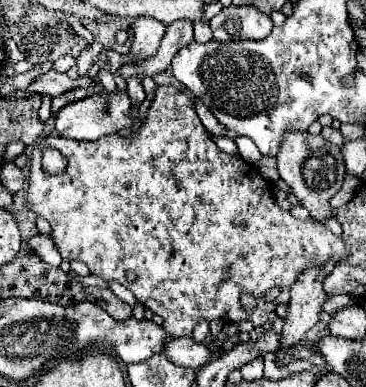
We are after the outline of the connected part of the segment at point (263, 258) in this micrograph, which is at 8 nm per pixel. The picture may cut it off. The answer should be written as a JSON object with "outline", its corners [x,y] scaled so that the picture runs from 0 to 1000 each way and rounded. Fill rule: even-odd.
{"outline":[[[475,225],[426,230],[393,323],[361,339],[355,354],[311,344],[268,364],[109,359],[87,390],[71,519],[104,561],[142,581],[142,618],[169,669],[230,674],[251,711],[333,731],[399,798],[448,819],[443,845],[475,871],[519,871],[536,835],[579,824],[721,840],[754,788],[787,783],[787,752],[825,695],[891,685],[907,664],[929,674],[945,654],[934,612],[918,612],[885,576],[858,566],[820,571],[765,540],[743,509],[738,473],[661,406],[601,390],[546,318],[519,245]],[[126,380],[158,385],[186,411],[175,447],[131,452],[115,437],[115,390]],[[344,700],[377,711],[366,731],[344,726]],[[743,742],[765,742],[770,757],[754,778],[727,783],[716,767]],[[661,757],[699,773],[689,804],[661,793]]]}

